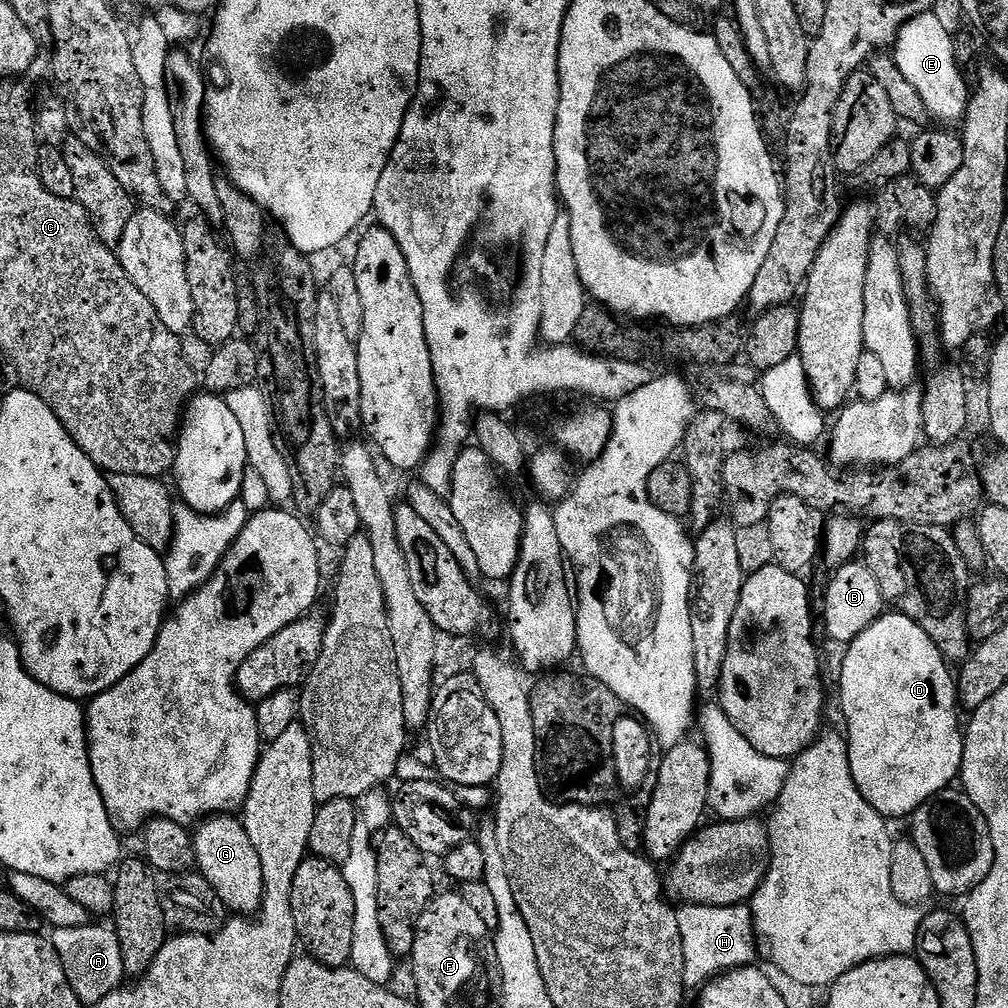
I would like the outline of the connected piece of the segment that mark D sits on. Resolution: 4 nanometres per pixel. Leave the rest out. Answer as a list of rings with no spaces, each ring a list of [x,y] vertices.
[[[899,610],[889,611],[877,618],[874,626],[870,626],[862,634],[858,634],[858,638],[847,645],[845,652],[848,653],[845,654],[844,665],[840,668],[838,699],[842,709],[842,720],[848,723],[846,739],[856,785],[866,800],[870,802],[870,806],[874,806],[874,810],[878,810],[881,816],[885,818],[911,817],[912,813],[919,810],[921,806],[935,800],[939,792],[945,791],[960,775],[960,767],[964,761],[965,733],[962,731],[962,720],[960,724],[961,709],[958,707],[958,684],[954,679],[954,672],[948,669],[949,661],[939,646],[928,636],[928,632],[918,622],[911,620],[909,616]]]

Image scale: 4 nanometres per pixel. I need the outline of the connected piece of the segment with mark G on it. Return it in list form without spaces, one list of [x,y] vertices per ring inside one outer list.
[[[217,814],[207,817],[200,826],[194,832],[196,863],[222,902],[236,914],[254,914],[263,909],[264,858],[254,848],[254,842],[250,842],[243,819],[232,814]]]

